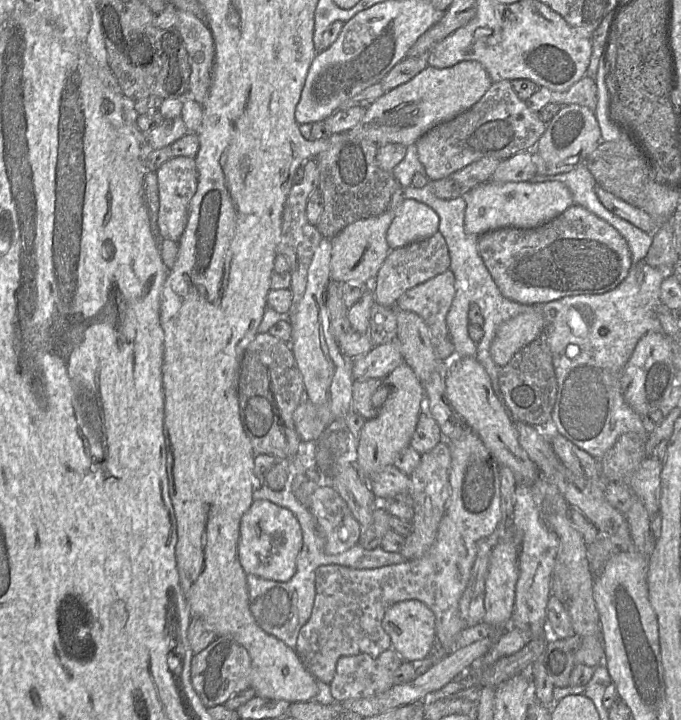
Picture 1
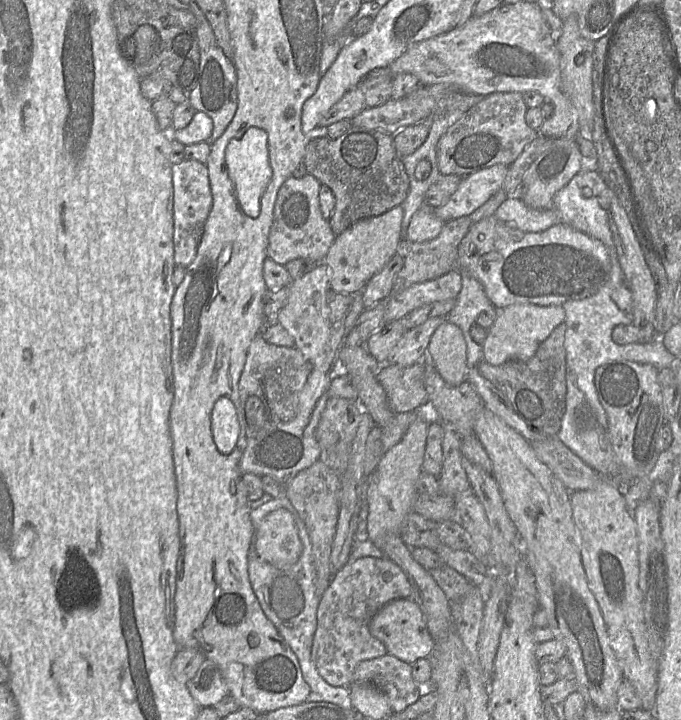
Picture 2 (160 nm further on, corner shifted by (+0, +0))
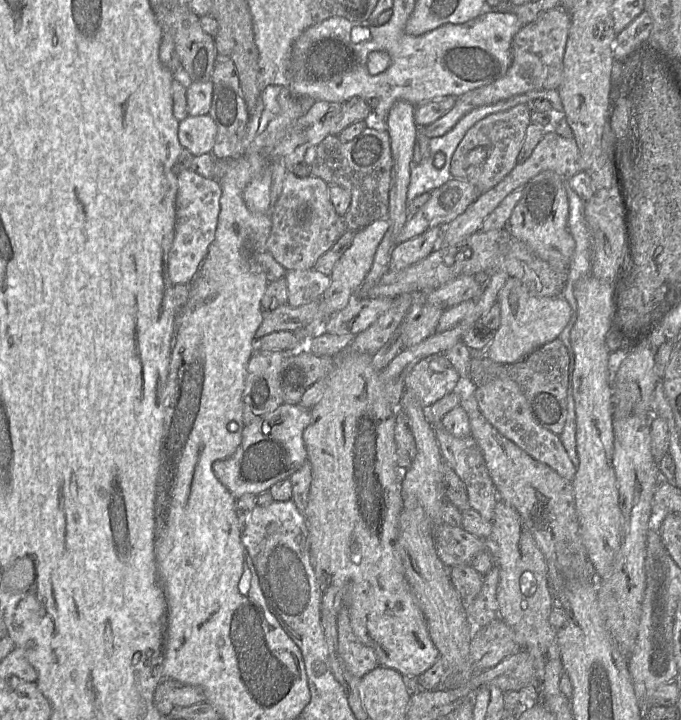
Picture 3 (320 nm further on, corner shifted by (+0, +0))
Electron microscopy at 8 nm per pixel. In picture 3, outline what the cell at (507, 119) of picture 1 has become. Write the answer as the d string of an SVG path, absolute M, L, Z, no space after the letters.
M521 103L479 120L465 133L452 156L450 164L452 177L471 182L480 194L497 185L518 163L518 155L531 117L531 107L527 103Z

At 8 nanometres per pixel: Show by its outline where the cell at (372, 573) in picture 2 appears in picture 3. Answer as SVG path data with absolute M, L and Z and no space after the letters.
M342 605L336 616L338 633L337 651L347 670L357 678L379 666L374 650L363 644L354 634L349 612Z

